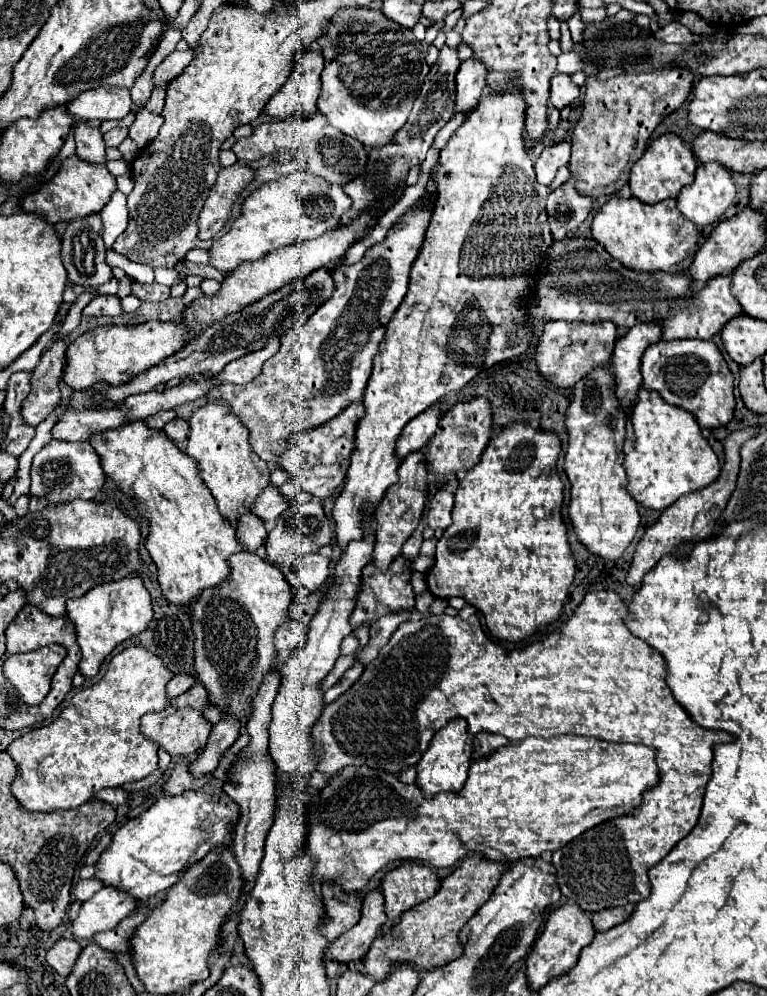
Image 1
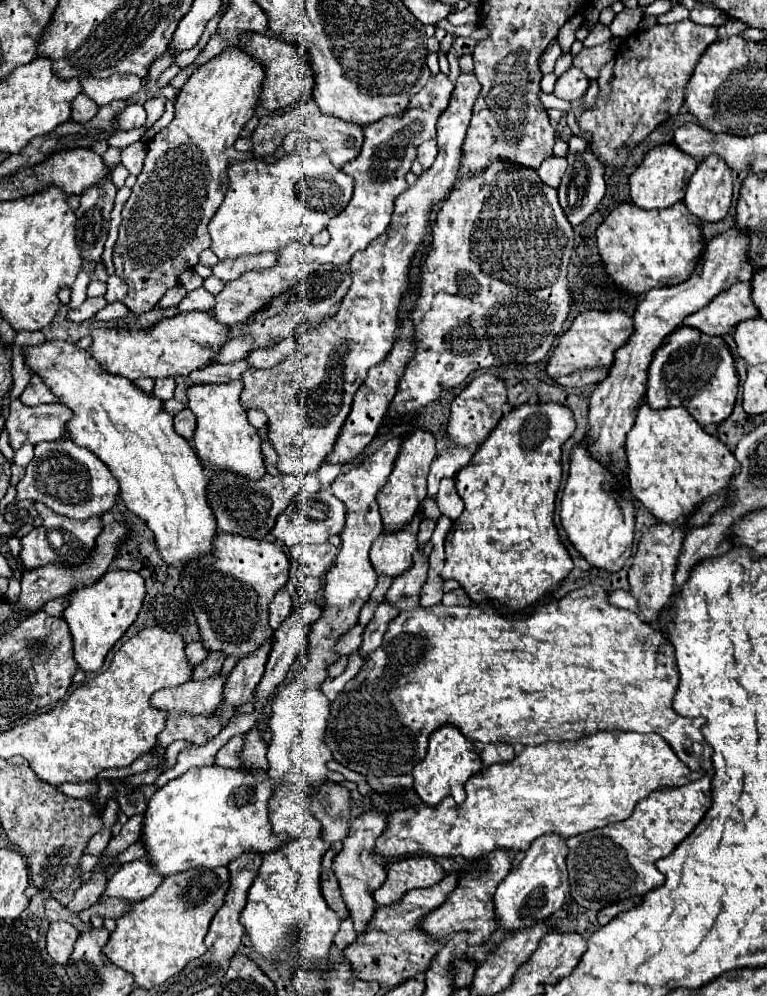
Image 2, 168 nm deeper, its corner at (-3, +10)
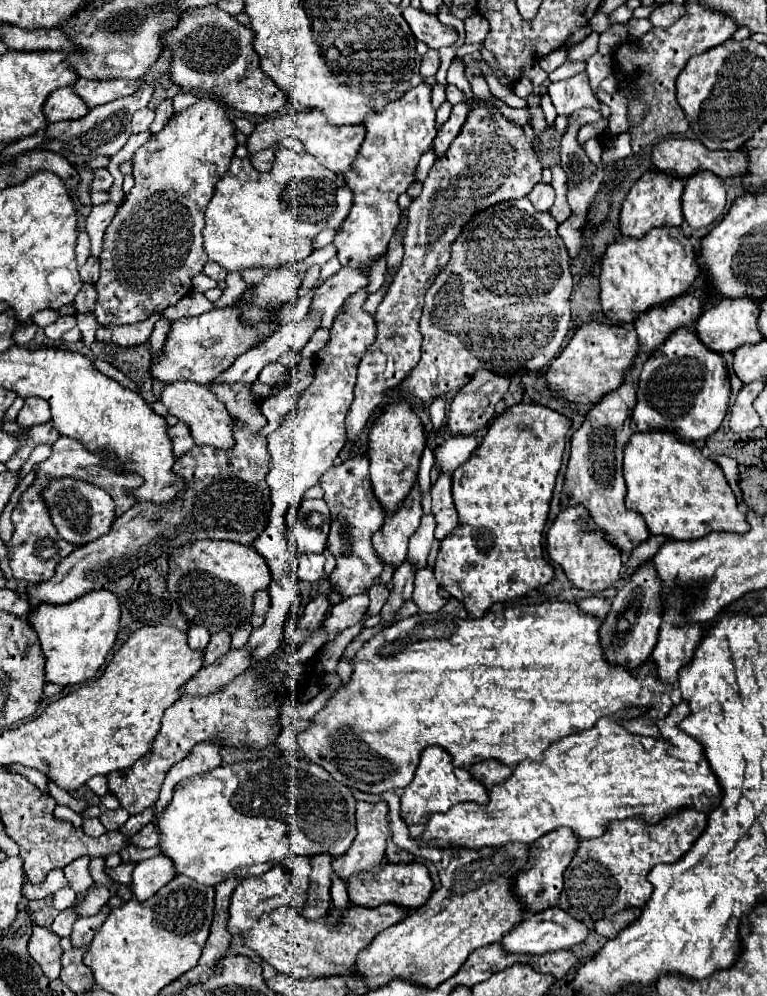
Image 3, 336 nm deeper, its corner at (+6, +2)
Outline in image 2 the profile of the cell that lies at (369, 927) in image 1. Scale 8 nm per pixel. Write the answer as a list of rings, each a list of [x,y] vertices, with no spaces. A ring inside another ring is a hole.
[[[331,759],[327,763],[327,767],[331,771],[341,773],[346,780],[357,783],[358,792],[361,793],[361,799],[359,799],[359,807],[363,807],[363,811],[359,811],[359,815],[351,821],[351,833],[349,837],[343,841],[343,849],[335,855],[333,859],[333,871],[339,879],[339,885],[341,885],[341,893],[343,893],[343,899],[347,903],[347,909],[351,913],[351,919],[355,923],[355,931],[357,933],[363,933],[369,919],[373,917],[375,913],[375,901],[373,901],[373,891],[379,889],[379,885],[383,885],[385,881],[385,867],[375,863],[373,859],[373,851],[375,851],[375,839],[385,831],[387,827],[387,815],[383,815],[383,811],[375,811],[375,807],[369,807],[371,803],[371,795],[375,793],[369,785],[367,785],[366,778],[359,773],[351,771],[347,767],[337,763],[334,759]]]

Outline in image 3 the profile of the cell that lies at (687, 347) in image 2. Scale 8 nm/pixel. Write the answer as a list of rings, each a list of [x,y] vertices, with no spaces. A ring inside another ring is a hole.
[[[688,327],[678,329],[644,363],[644,369],[640,373],[640,383],[638,383],[638,403],[632,413],[632,429],[634,431],[652,431],[652,429],[674,431],[684,441],[706,439],[722,425],[728,411],[728,397],[730,397],[730,379],[728,379],[724,357],[716,351],[710,351],[694,335],[694,329],[688,329]]]

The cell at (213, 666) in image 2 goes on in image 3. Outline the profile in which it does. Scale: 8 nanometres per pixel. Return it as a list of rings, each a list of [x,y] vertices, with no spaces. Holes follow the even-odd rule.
[[[212,635],[206,651],[204,651],[204,667],[214,663],[218,657],[230,651],[230,635]]]

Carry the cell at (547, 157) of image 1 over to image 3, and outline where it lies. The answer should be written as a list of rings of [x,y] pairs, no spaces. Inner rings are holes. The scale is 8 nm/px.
[[[540,181],[532,187],[532,191],[528,193],[528,199],[534,203],[534,207],[538,207],[538,211],[548,211],[554,203],[554,195],[556,195],[554,187],[550,183]]]

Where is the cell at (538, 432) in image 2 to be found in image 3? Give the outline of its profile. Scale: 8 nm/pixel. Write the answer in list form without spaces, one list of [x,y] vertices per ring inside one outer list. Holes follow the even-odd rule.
[[[514,405],[496,417],[488,427],[474,455],[452,475],[452,495],[458,511],[456,529],[442,539],[434,573],[442,589],[462,601],[472,618],[483,617],[492,603],[524,597],[528,591],[554,579],[554,567],[542,553],[542,531],[548,519],[548,503],[552,499],[554,481],[562,463],[566,431],[570,419],[544,405]]]

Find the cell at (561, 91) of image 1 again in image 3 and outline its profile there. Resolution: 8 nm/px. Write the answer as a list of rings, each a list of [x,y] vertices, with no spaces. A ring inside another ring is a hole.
[[[580,73],[564,81],[556,81],[548,85],[548,93],[552,97],[552,105],[556,107],[558,115],[570,115],[580,107],[598,107],[598,101],[590,89],[588,75]]]

